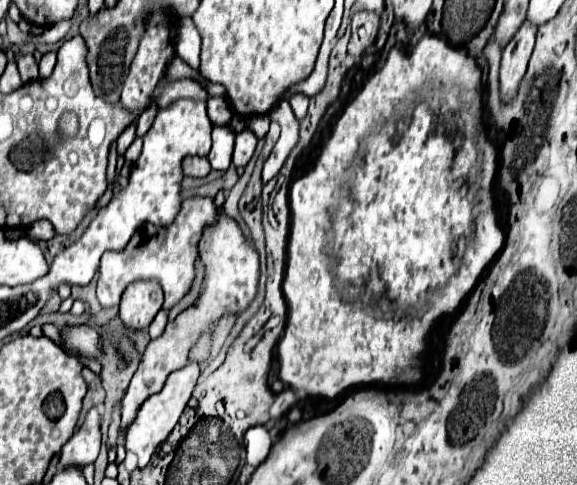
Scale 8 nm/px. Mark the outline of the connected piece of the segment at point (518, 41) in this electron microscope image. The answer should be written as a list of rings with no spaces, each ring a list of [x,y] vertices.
[[[524,22],[524,26],[502,50],[500,98],[504,102],[512,102],[518,94],[518,86],[526,74],[526,66],[534,48],[534,34],[536,34],[536,26],[530,26],[528,22]]]

